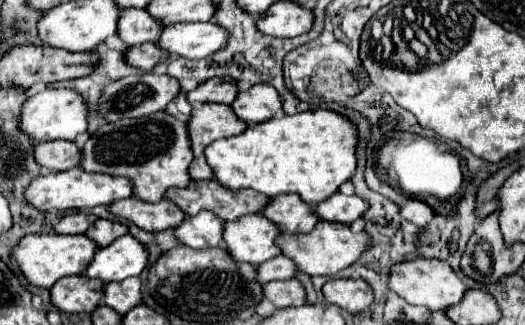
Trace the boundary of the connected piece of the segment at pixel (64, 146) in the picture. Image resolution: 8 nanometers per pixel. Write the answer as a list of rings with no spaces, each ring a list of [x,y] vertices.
[[[51,140],[35,144],[33,158],[35,162],[39,162],[39,166],[59,172],[75,168],[81,160],[81,150],[69,140]]]

